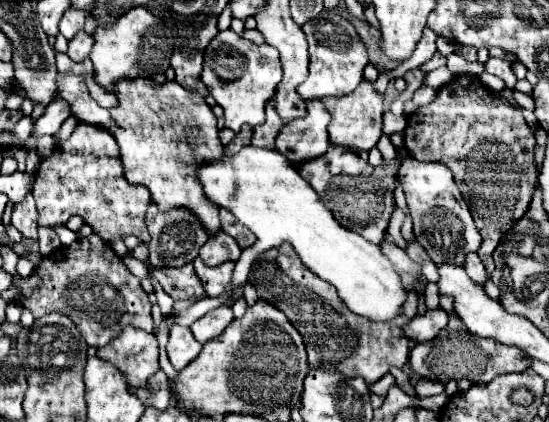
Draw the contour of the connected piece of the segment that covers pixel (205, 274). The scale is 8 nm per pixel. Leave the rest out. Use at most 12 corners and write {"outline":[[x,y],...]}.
{"outline":[[200,258],[194,270],[202,280],[208,296],[218,296],[226,290],[232,278],[234,264],[210,268]]}

